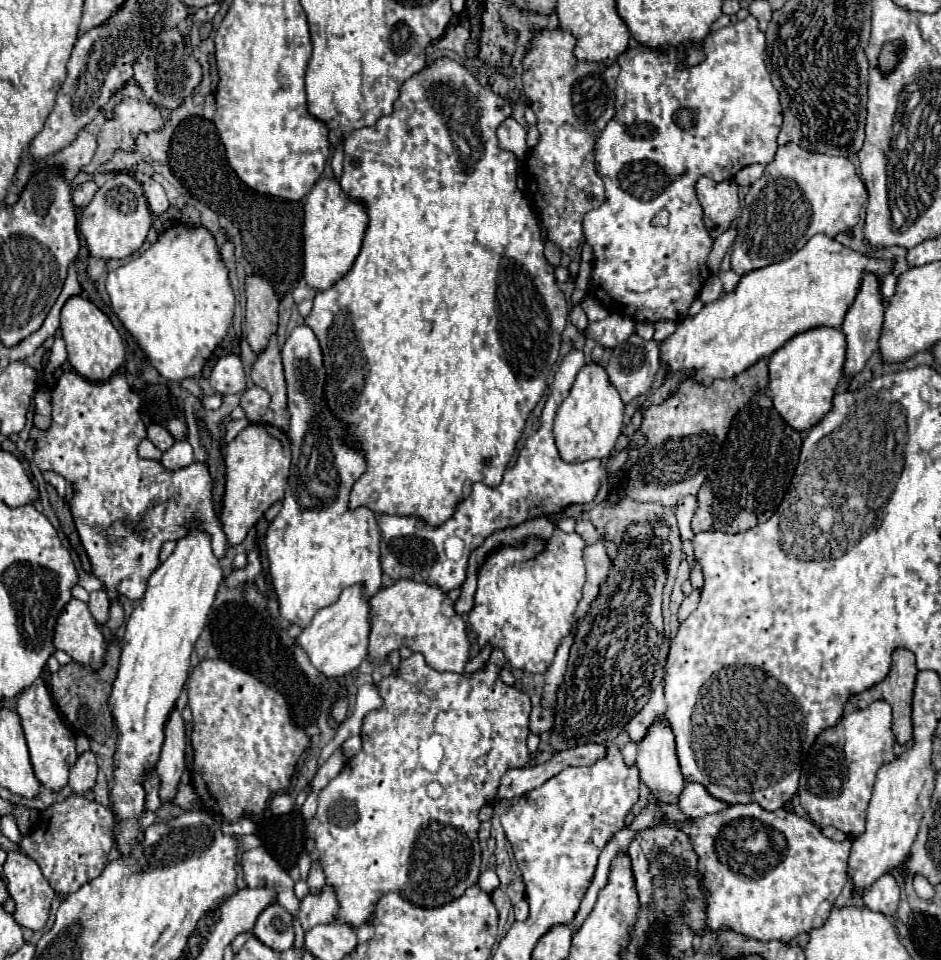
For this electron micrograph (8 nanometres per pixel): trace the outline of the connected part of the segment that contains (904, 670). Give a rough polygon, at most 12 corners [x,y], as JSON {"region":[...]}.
{"region":[[893,652],[889,676],[855,694],[865,710],[877,700],[893,708],[897,744],[913,740],[911,702],[917,678],[915,656]]}

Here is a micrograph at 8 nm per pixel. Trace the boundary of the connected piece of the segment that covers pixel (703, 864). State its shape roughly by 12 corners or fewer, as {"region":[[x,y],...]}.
{"region":[[783,808],[673,824],[711,930],[789,944],[825,924],[851,840]]}

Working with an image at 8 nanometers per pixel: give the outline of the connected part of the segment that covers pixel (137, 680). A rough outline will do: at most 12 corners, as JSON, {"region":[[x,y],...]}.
{"region":[[191,518],[127,620],[109,698],[115,840],[145,790],[223,580]]}

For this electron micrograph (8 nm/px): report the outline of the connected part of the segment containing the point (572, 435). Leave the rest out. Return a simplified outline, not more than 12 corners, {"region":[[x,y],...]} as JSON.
{"region":[[599,364],[583,366],[555,416],[563,462],[605,460],[625,406]]}

